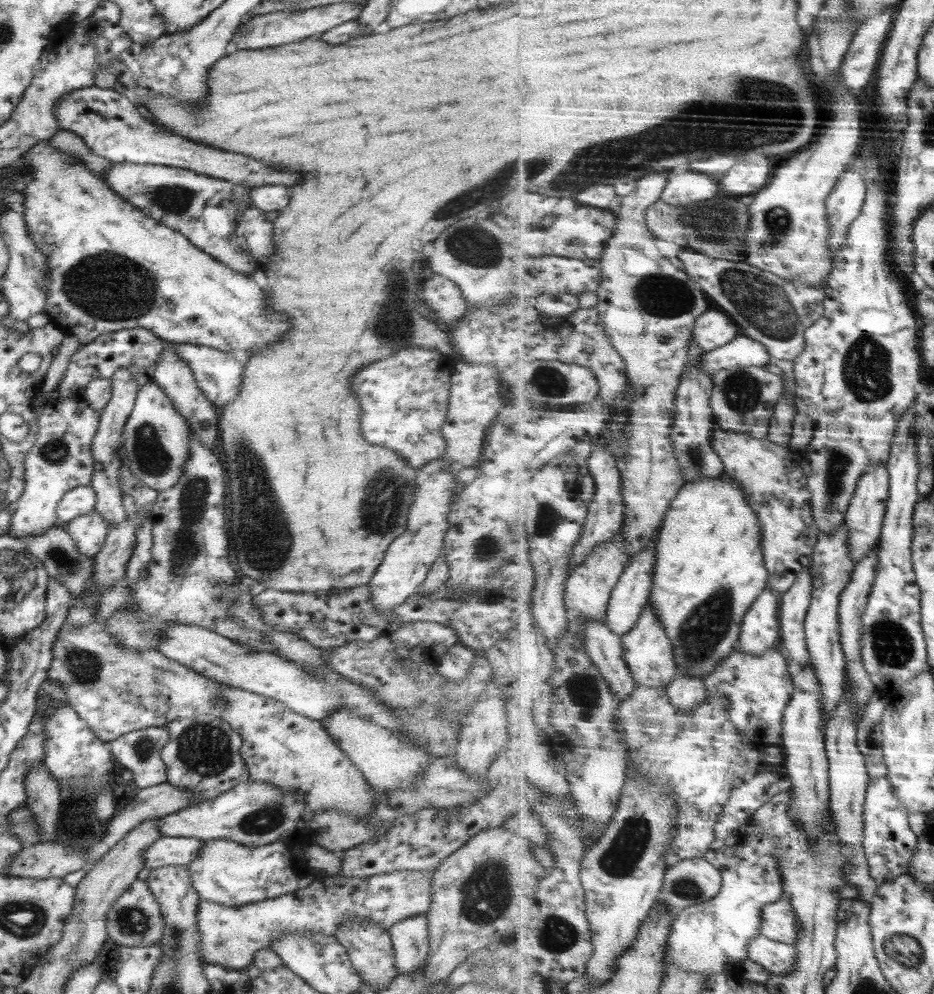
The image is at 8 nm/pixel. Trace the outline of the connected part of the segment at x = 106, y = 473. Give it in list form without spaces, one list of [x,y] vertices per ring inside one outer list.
[[[125,368],[116,371],[111,381],[111,397],[108,404],[100,412],[100,420],[97,431],[92,439],[90,450],[94,461],[92,484],[90,487],[95,492],[95,510],[107,522],[108,528],[112,529],[128,517],[123,506],[123,491],[119,478],[119,470],[123,466],[117,455],[120,446],[121,432],[125,427],[129,414],[132,412],[139,384],[132,378],[131,372]]]

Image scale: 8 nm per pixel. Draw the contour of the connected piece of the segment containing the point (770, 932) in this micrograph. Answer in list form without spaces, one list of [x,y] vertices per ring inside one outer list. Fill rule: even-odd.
[[[782,899],[765,908],[762,935],[795,945],[802,931],[803,924],[789,900]]]

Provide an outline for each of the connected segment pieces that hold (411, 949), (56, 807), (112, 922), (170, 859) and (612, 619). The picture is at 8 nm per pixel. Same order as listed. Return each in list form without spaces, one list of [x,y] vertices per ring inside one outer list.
[[[425,913],[415,914],[398,921],[388,929],[398,975],[410,975],[422,969],[429,953],[427,922]]]
[[[44,762],[32,765],[28,772],[25,780],[26,805],[38,823],[41,842],[50,842],[57,836],[58,814],[62,804],[60,789]]]
[[[136,879],[111,906],[107,914],[107,933],[116,944],[126,946],[158,944],[163,935],[163,914],[146,881]]]
[[[162,836],[153,842],[145,852],[146,868],[162,866],[186,866],[196,860],[205,841],[198,839]]]
[[[661,530],[654,535],[653,544],[646,548],[644,552],[634,556],[634,559],[628,564],[624,574],[621,576],[618,586],[614,589],[613,600],[609,604],[609,614],[606,621],[610,628],[622,637],[637,627],[643,612],[645,612],[645,608],[651,602],[657,565],[657,544],[659,543],[660,533]]]

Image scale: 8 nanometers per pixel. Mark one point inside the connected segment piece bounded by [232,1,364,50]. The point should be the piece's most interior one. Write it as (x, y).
(273, 29)

